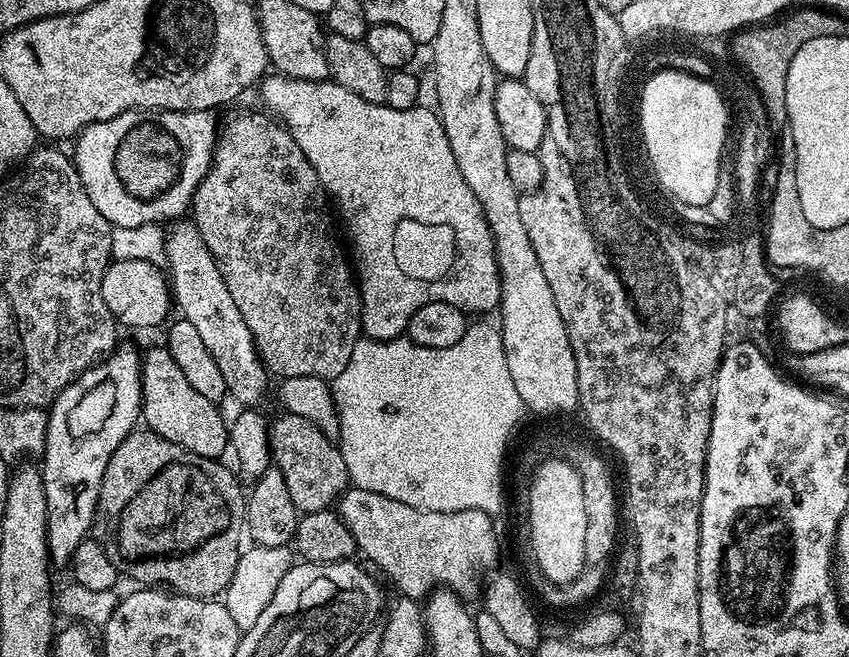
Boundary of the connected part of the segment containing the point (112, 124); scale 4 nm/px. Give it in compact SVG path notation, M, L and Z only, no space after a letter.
M132 108L129 112L118 114L109 120L102 122L94 122L88 124L82 129L79 136L75 137L76 152L74 151L74 163L76 172L80 175L82 186L86 190L86 194L90 194L90 202L94 202L94 206L98 206L98 214L102 214L102 218L106 218L113 228L137 228L143 224L163 225L164 220L167 222L175 222L185 215L191 209L192 195L198 190L198 186L202 182L202 178L208 172L208 167L212 165L212 154L216 151L216 141L218 139L218 124L216 128L215 111L211 112L157 112L155 110L141 110Z

